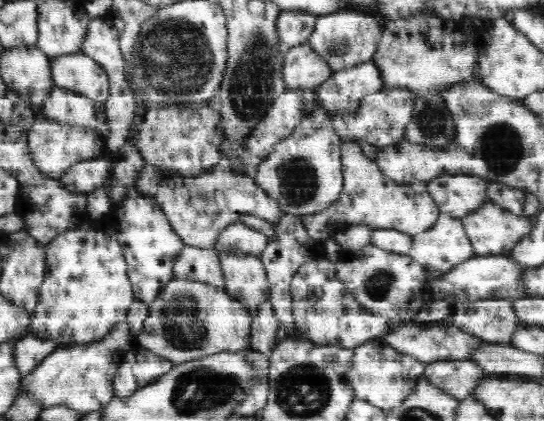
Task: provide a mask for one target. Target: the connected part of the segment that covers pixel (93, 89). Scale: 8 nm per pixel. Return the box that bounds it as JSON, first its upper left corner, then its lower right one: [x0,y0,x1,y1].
[52,53,109,106]

